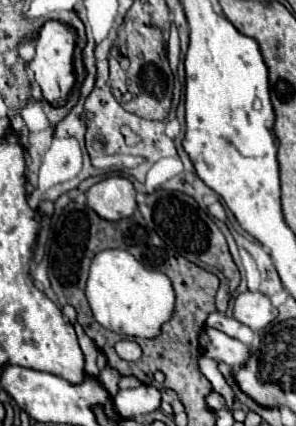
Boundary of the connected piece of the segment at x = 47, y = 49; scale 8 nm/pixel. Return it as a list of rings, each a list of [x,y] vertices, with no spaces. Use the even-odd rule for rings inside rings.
[[[48,20],[38,30],[36,56],[34,56],[34,60],[28,62],[28,70],[34,72],[34,82],[42,90],[42,100],[46,100],[54,108],[66,104],[66,100],[68,100],[68,96],[76,84],[74,48],[76,48],[76,30],[70,24],[64,24],[58,20]]]

